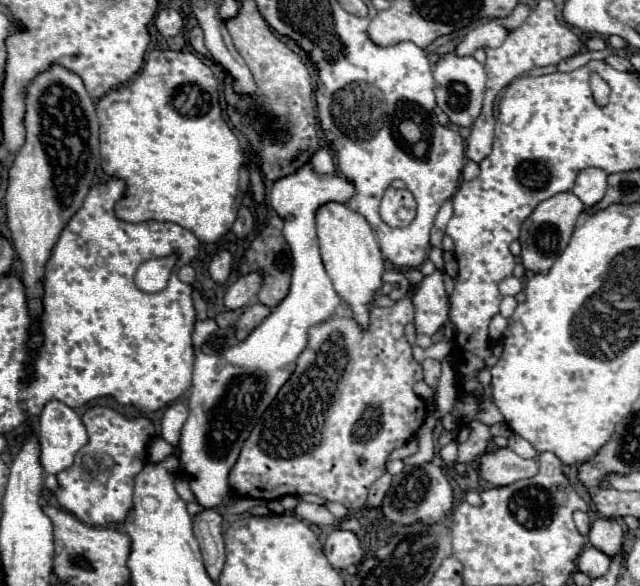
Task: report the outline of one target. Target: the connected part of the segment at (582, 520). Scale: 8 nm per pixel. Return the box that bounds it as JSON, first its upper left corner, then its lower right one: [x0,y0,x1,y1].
[573,511,591,535]

